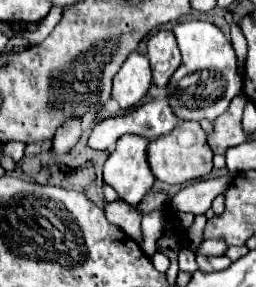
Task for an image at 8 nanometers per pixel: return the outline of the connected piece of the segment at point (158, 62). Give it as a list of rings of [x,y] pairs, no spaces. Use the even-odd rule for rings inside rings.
[[[160,30],[148,40],[148,58],[152,66],[154,84],[166,86],[174,70],[180,66],[180,50],[170,30]]]

